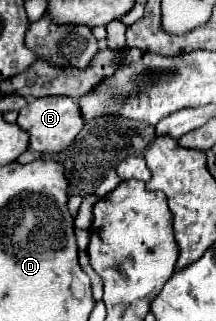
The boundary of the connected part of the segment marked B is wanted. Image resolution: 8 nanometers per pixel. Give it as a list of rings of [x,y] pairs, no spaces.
[[[52,96],[52,98],[34,98],[26,104],[26,108],[18,114],[18,126],[30,134],[30,148],[44,154],[60,152],[72,144],[76,134],[84,128],[82,112],[78,108],[78,102],[66,96]]]

